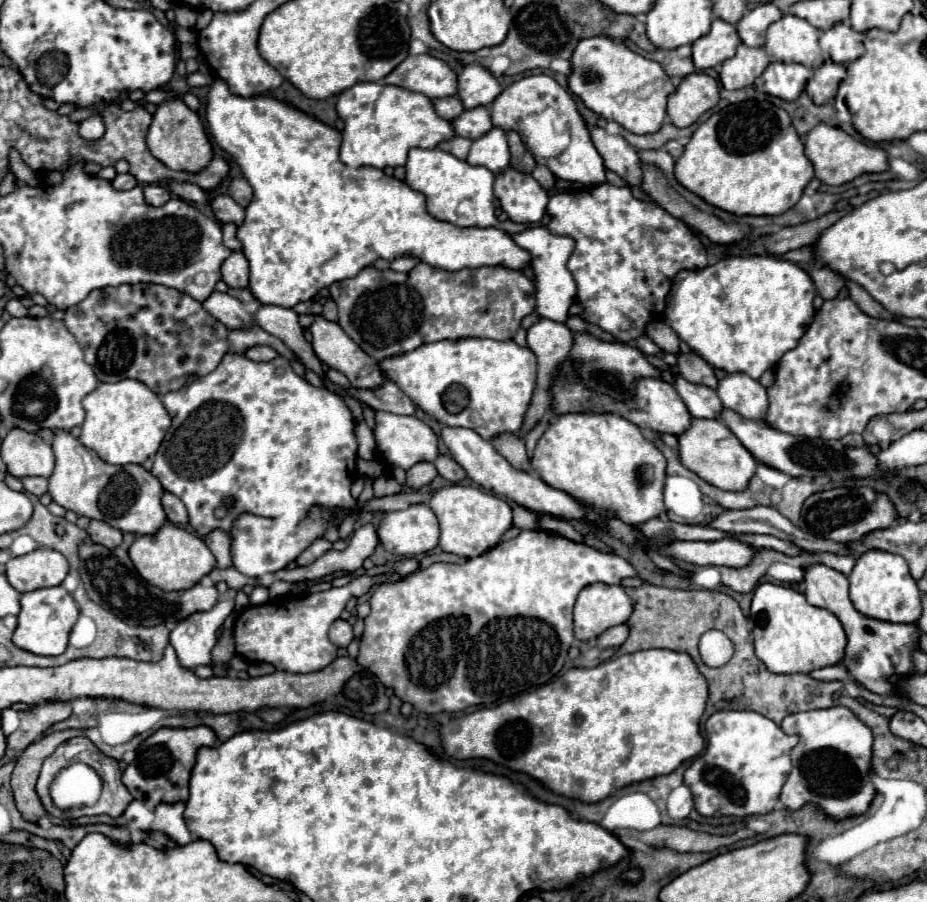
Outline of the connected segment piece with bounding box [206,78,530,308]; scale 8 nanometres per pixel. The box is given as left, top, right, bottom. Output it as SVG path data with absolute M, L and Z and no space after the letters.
M214 80L214 84L210 86L208 92L208 106L206 106L206 120L210 126L210 132L216 140L216 144L226 150L230 156L234 156L234 160L240 164L244 178L250 182L252 190L254 190L254 200L250 202L250 206L246 208L246 218L244 224L238 226L238 240L242 242L242 252L250 262L250 292L254 294L254 298L260 304L266 306L282 306L282 308L294 308L300 302L308 302L312 300L322 288L328 288L330 284L338 282L338 280L346 280L350 276L356 276L364 266L374 264L376 258L386 258L386 260L394 260L398 256L404 254L414 254L418 256L422 262L434 266L434 268L446 268L446 270L460 270L460 268L480 268L480 266L506 266L506 268L514 268L520 270L530 262L530 254L522 248L518 248L514 244L514 240L510 240L510 234L506 234L504 230L498 228L460 228L454 226L450 222L440 222L436 218L432 218L426 212L426 204L424 204L424 196L420 192L414 192L408 188L406 182L396 180L394 176L386 176L382 170L378 168L350 168L346 164L340 162L338 158L338 148L342 142L342 136L338 130L318 122L312 116L302 114L300 110L276 100L276 98L268 98L268 96L256 96L256 98L240 98L240 96L232 96L228 92L228 86L222 80Z

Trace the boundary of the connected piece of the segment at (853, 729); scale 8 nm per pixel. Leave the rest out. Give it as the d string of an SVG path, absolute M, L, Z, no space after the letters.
M846 706L790 714L780 726L786 734L798 734L798 744L790 752L794 768L782 788L780 802L788 810L814 804L834 820L866 814L876 796L872 784L872 730Z

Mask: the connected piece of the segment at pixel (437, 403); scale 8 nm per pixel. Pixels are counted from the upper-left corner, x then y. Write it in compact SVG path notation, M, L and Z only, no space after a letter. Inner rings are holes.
M466 338L458 342L440 340L422 344L420 348L392 356L380 362L388 380L418 404L426 414L432 414L440 424L450 428L470 428L484 440L494 440L506 432L518 432L524 412L536 388L536 356L530 348L486 338ZM460 386L464 402L450 400L450 388Z

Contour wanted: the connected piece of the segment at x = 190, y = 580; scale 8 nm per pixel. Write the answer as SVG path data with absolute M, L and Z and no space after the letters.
M166 524L154 536L140 536L128 550L130 560L134 562L138 574L152 586L172 592L172 590L188 590L196 586L202 576L210 574L216 560L204 540L186 528L178 528L174 524Z

